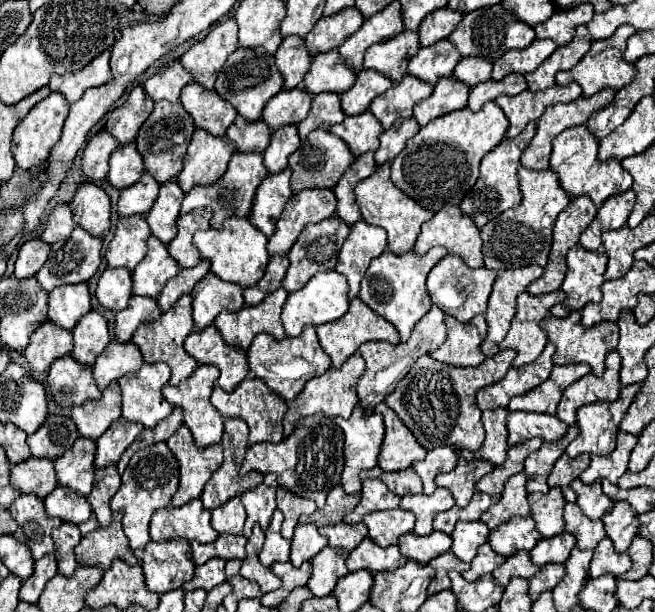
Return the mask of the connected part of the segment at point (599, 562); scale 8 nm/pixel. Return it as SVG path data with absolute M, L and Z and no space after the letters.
M603 538L593 554L591 560L591 568L589 568L589 576L591 578L599 578L603 574L613 574L613 576L621 576L631 568L631 558L629 554L619 554L615 552L613 544L609 538Z

